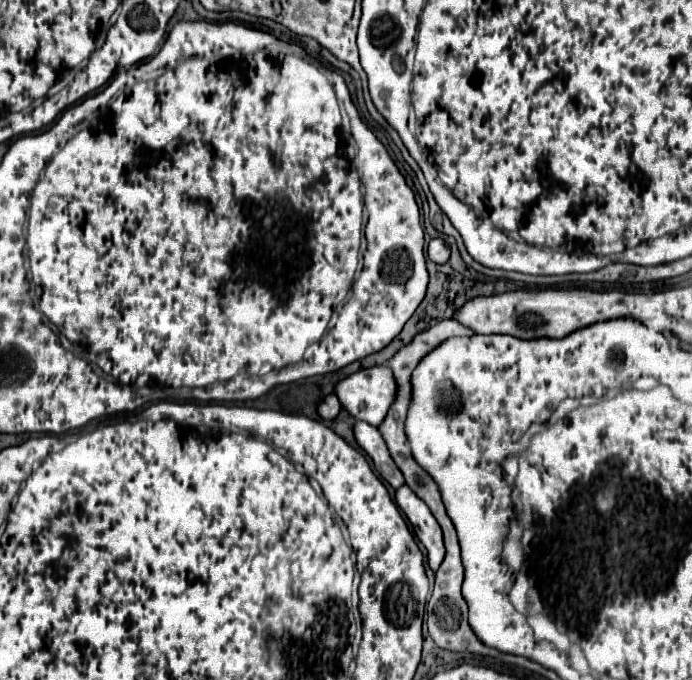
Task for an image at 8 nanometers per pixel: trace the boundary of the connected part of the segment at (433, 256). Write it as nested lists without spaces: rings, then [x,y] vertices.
[[[434,238],[428,244],[428,256],[436,264],[446,264],[448,258],[450,258],[450,248],[448,248],[448,244],[442,238]]]

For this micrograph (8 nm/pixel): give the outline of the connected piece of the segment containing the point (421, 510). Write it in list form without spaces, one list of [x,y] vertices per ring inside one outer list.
[[[402,486],[396,490],[396,502],[400,510],[406,514],[406,518],[410,520],[418,540],[424,544],[428,554],[428,566],[436,572],[446,554],[444,542],[442,542],[442,530],[436,518],[430,514],[428,506],[408,486]]]

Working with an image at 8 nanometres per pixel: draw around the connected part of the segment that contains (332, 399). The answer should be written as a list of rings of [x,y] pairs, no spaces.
[[[330,394],[324,398],[324,402],[318,406],[318,414],[324,418],[324,420],[334,420],[342,410],[342,404],[338,400],[336,394]]]

